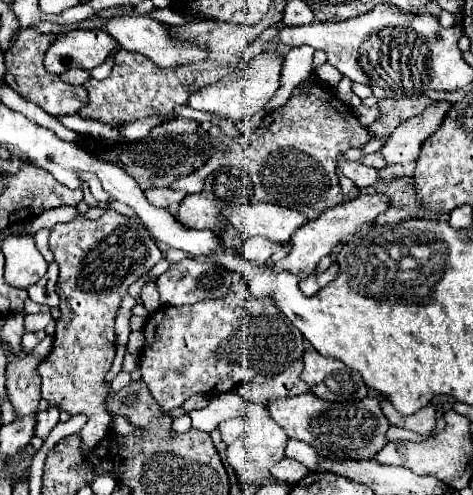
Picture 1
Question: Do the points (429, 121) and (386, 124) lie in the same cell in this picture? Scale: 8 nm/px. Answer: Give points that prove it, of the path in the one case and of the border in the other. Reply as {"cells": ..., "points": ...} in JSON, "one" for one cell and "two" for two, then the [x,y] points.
{"cells":"two","points":[[389,137],[406,120],[424,113],[431,105],[436,103]]}

